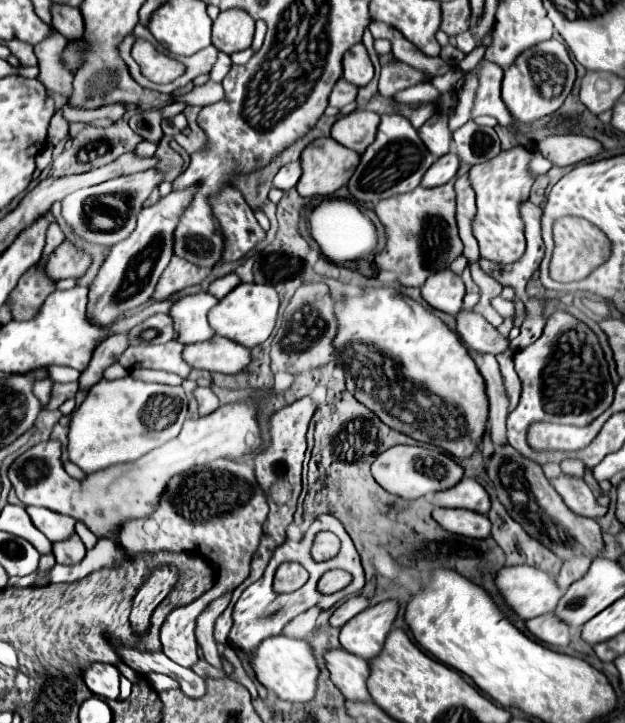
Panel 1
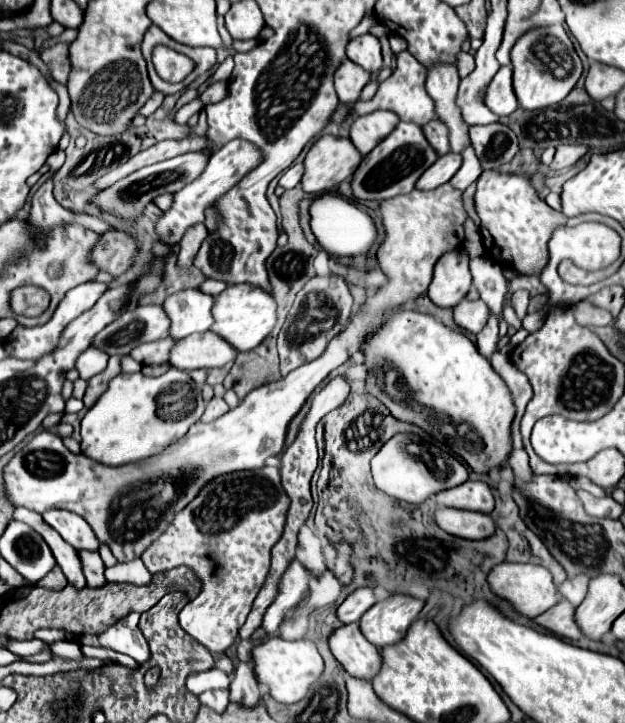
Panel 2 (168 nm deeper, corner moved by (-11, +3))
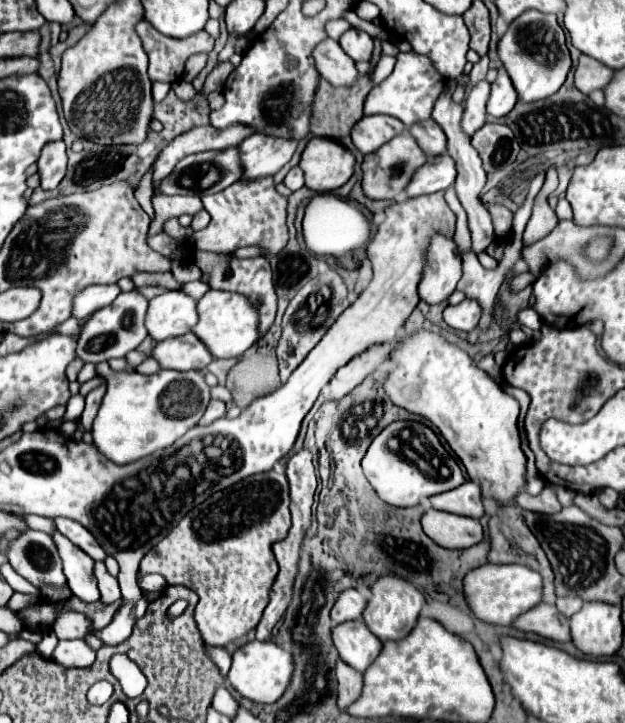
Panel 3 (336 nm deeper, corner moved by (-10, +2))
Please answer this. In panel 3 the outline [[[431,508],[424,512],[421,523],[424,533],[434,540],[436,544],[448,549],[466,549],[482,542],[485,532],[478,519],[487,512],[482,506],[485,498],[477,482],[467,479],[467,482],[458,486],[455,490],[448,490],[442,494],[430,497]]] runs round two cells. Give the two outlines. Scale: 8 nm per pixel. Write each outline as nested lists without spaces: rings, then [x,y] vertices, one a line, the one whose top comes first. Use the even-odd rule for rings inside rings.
[[[469,478],[467,482],[455,490],[436,494],[431,496],[429,500],[431,508],[459,514],[459,516],[480,519],[487,512],[487,509],[484,510],[484,506],[482,506],[482,501],[485,502],[485,498],[482,495],[480,485],[477,482],[472,482]]]
[[[429,508],[421,519],[422,528],[436,544],[448,549],[466,549],[482,542],[485,532],[478,519]]]

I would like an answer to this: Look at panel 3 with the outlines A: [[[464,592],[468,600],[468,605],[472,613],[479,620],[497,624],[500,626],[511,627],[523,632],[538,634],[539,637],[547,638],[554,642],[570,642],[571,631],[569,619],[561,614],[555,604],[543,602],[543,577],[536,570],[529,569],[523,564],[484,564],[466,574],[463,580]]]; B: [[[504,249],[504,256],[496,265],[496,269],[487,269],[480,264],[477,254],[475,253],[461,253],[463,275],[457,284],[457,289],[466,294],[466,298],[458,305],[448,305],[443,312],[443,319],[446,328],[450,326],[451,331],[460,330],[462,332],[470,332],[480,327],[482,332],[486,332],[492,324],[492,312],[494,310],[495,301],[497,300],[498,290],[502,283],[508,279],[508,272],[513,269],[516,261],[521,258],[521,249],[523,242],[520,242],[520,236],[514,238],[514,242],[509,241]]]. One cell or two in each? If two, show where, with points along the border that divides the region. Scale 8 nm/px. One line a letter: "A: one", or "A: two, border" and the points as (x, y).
A: two, border (542, 602), (522, 613), (513, 621), (512, 625)
B: two, border (466, 297), (472, 298), (480, 306), (481, 313), (478, 325)

